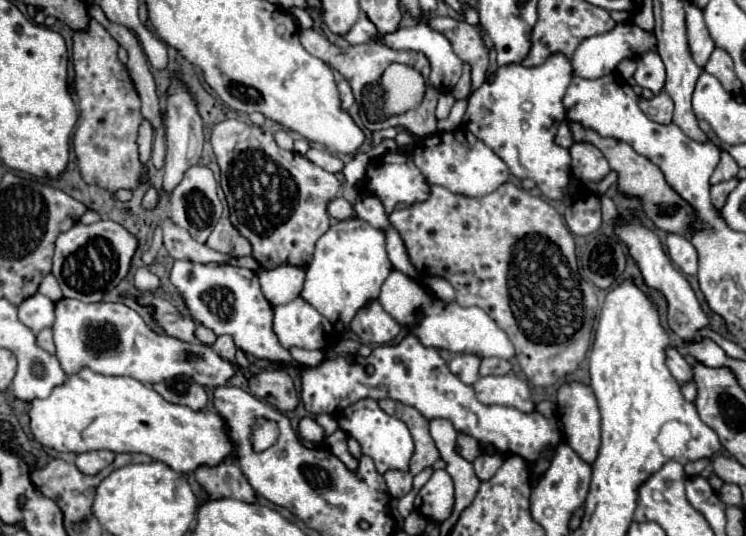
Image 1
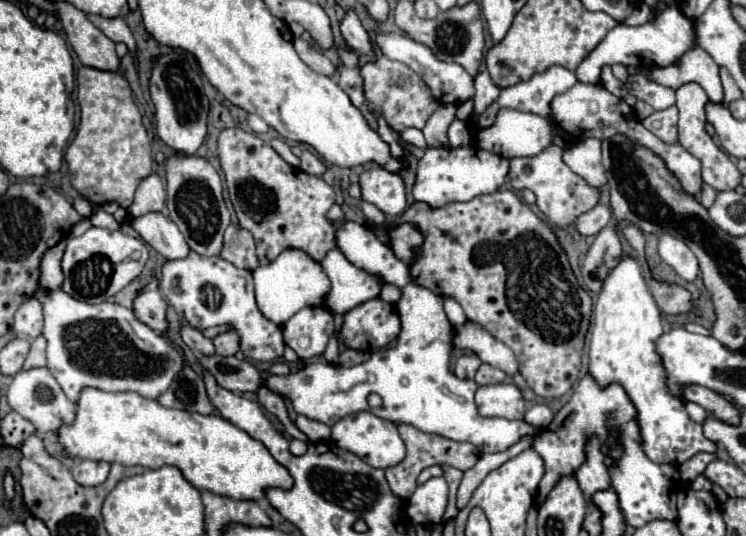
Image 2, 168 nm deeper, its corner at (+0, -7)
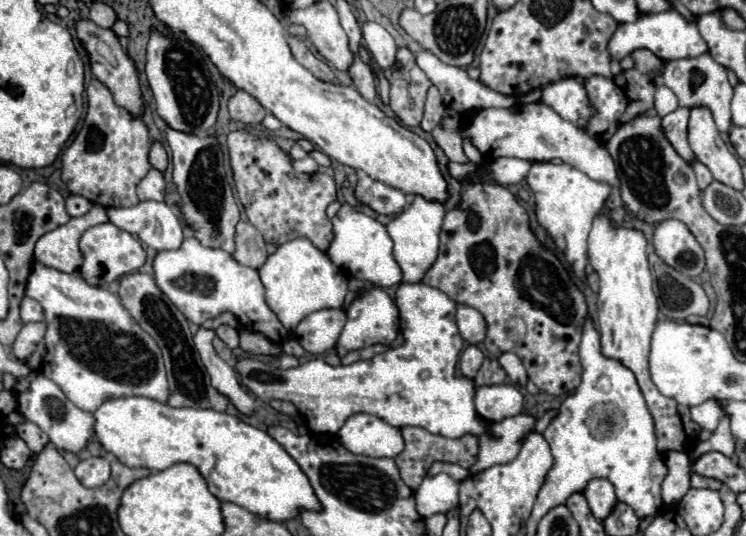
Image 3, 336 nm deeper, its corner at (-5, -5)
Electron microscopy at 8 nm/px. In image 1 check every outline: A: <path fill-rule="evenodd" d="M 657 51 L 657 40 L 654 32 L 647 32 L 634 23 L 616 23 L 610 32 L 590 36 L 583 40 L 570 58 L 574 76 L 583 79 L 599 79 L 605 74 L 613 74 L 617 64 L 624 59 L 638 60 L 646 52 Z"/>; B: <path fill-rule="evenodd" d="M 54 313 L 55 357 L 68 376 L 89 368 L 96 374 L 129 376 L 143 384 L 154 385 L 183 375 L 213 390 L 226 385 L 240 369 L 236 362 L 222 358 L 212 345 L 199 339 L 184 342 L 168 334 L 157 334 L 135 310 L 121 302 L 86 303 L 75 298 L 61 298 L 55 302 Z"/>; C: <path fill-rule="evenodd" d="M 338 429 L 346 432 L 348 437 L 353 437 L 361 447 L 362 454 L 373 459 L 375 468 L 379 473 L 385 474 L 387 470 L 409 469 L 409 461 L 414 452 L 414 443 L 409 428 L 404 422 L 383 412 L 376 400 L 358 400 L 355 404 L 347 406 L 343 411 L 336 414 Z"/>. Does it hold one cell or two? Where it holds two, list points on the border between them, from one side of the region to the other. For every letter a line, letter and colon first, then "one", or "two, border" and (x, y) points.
A: one
B: one
C: one

